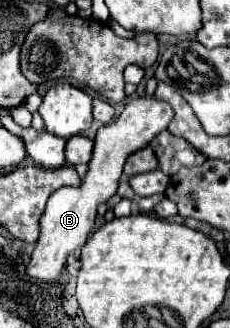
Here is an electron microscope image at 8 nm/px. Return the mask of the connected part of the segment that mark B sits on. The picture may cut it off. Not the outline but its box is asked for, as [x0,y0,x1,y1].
[25,95,173,283]

